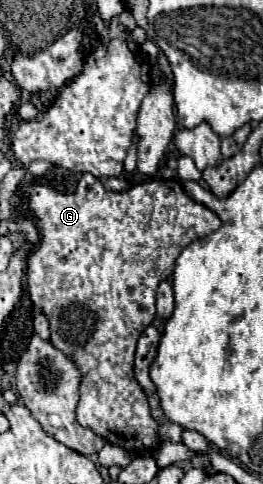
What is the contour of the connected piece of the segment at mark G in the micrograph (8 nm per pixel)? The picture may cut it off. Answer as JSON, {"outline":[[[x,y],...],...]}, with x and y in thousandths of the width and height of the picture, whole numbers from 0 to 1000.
{"outline":[[[316,360],[285,397],[217,393],[217,384],[179,376],[125,376],[87,393],[80,434],[133,450],[156,483],[148,508],[103,529],[103,591],[118,620],[156,628],[186,657],[186,707],[308,769],[293,872],[369,893],[369,901],[392,901],[407,913],[483,930],[498,942],[597,930],[612,917],[597,897],[605,876],[574,860],[567,826],[506,773],[513,715],[536,686],[589,657],[597,591],[658,566],[681,517],[817,479],[840,467],[833,446],[741,417],[673,368],[605,368],[498,384],[468,397],[422,397],[399,393],[354,360]]]}

